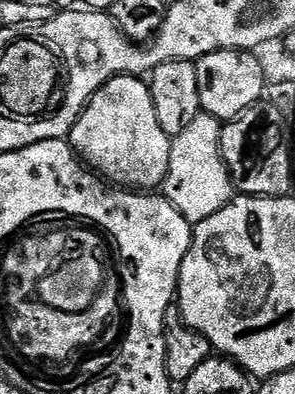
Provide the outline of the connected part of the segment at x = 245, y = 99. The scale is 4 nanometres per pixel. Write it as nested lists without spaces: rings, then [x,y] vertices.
[[[217,50],[208,56],[199,58],[196,63],[196,81],[200,84],[200,104],[203,114],[211,114],[213,118],[225,124],[239,118],[245,110],[257,106],[263,101],[267,93],[268,83],[265,80],[264,71],[260,68],[260,61],[256,60],[253,52],[245,50]]]

